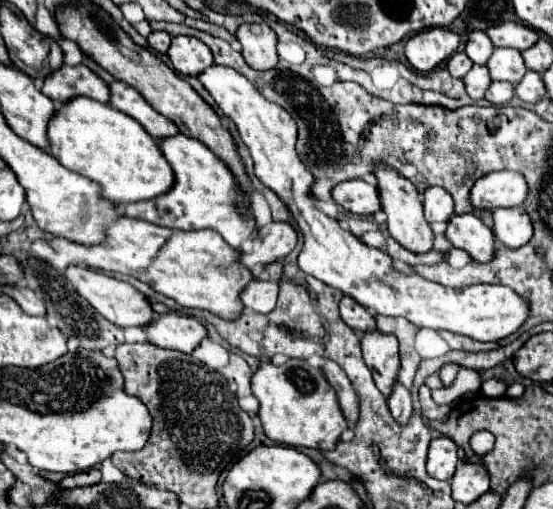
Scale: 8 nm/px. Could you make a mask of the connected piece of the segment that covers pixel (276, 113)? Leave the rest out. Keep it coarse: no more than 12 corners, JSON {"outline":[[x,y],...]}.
{"outline":[[246,76],[198,80],[304,234],[298,264],[376,314],[498,342],[528,318],[506,286],[400,270],[308,198],[292,116]]}

